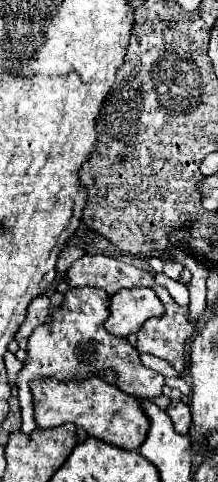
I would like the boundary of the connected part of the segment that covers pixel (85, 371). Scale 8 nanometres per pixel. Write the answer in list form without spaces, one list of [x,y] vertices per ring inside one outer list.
[[[83,287],[83,289],[69,289],[63,295],[63,303],[55,309],[51,321],[43,323],[33,331],[29,337],[27,353],[29,361],[17,375],[19,387],[19,403],[23,413],[23,433],[31,433],[37,429],[33,417],[33,395],[31,395],[31,381],[35,379],[59,379],[59,381],[79,381],[93,375],[105,375],[107,369],[115,371],[117,381],[115,385],[131,397],[159,397],[161,387],[165,385],[165,377],[155,373],[153,369],[143,367],[139,361],[139,353],[129,345],[125,337],[111,335],[103,323],[109,315],[109,295],[97,287]]]

